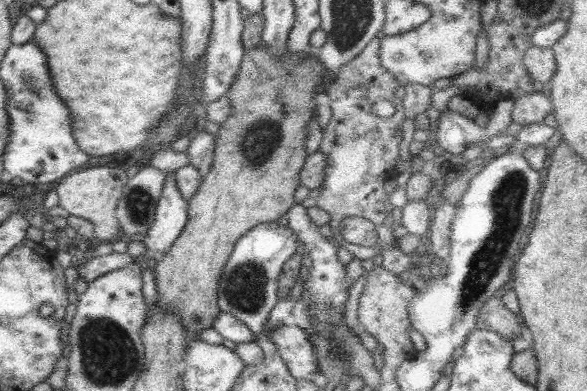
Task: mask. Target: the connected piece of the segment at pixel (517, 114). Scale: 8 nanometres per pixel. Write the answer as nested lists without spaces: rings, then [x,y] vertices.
[[[528,93],[513,101],[511,118],[520,125],[535,124],[553,113],[554,106],[548,93]]]

